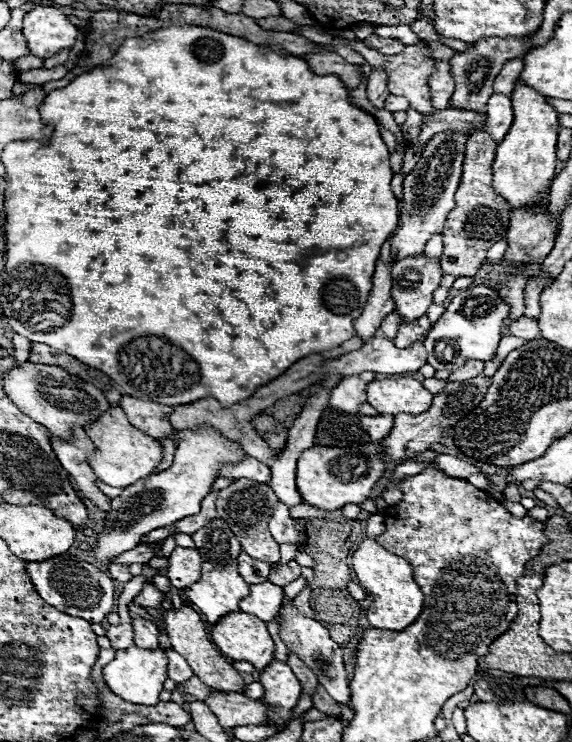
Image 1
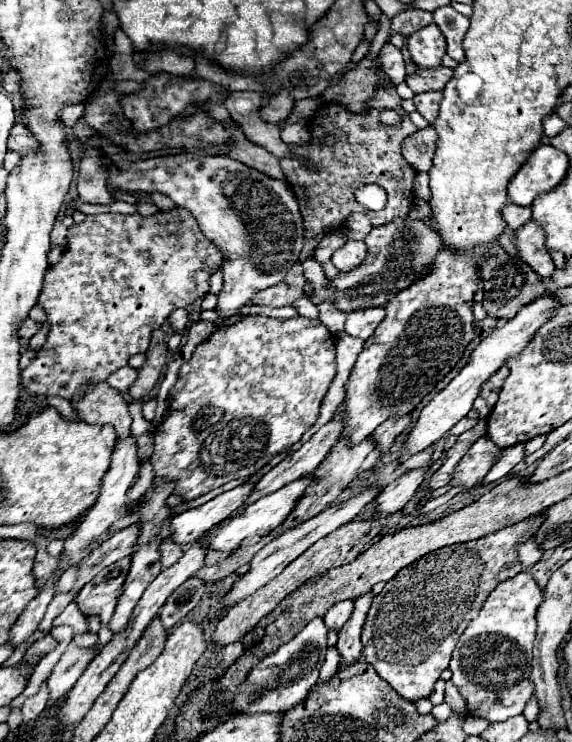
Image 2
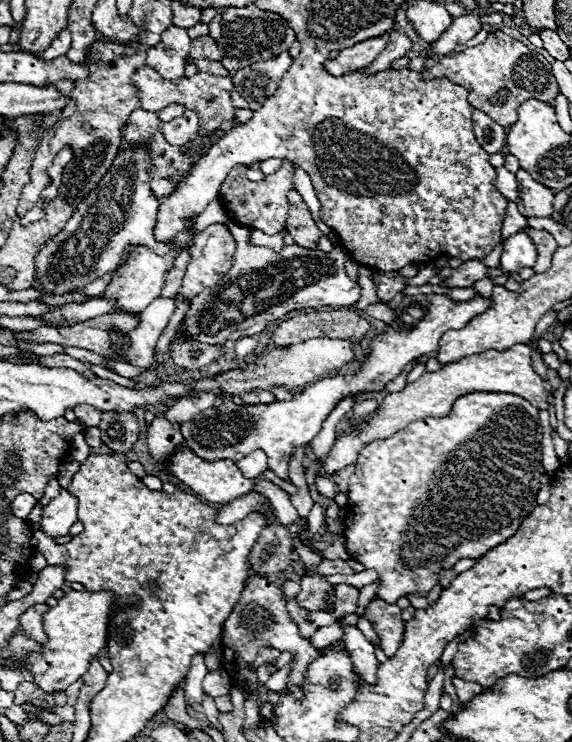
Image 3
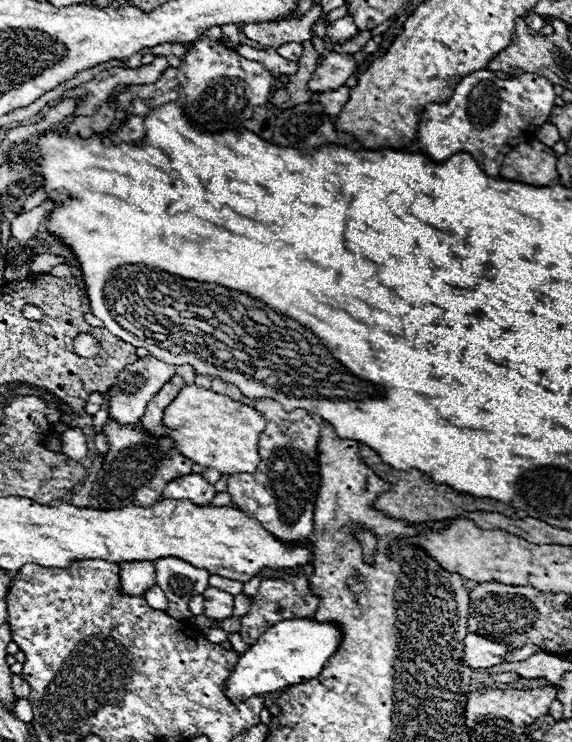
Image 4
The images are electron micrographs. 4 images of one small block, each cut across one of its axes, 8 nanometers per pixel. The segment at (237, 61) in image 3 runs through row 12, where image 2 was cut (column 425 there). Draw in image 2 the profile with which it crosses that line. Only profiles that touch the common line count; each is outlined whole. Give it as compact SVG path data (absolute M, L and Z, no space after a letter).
M406 218L406 222L394 220L384 226L374 226L364 242L368 246L364 262L356 270L338 274L334 280L328 280L328 286L338 292L334 306L342 312L384 306L390 296L420 280L432 268L434 256L444 248L444 240L434 228L430 228L424 220L412 218Z

